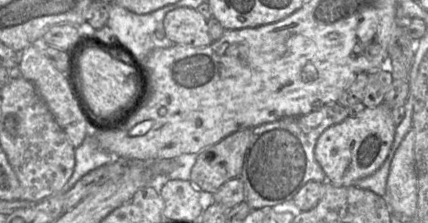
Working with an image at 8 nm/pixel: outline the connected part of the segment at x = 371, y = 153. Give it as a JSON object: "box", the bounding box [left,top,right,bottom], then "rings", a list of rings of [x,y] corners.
{"box":[315,103,395,187],"rings":[[[381,103],[377,107],[366,107],[356,117],[348,116],[339,124],[327,128],[318,138],[315,146],[315,158],[326,174],[327,181],[336,187],[353,186],[359,179],[378,170],[386,160],[395,136],[392,109]]]}

